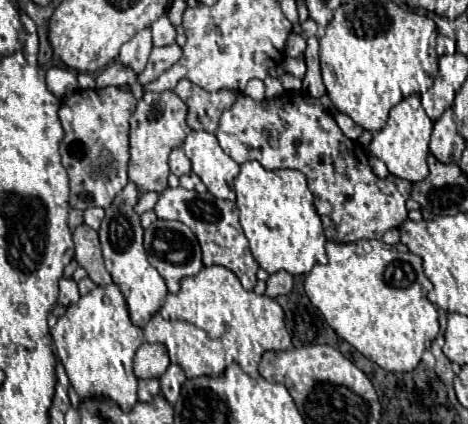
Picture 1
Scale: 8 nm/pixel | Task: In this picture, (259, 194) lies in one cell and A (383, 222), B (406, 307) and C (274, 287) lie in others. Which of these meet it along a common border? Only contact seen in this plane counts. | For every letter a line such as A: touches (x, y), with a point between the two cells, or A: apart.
A: touches (307, 185)
B: touches (320, 263)
C: touches (284, 270)

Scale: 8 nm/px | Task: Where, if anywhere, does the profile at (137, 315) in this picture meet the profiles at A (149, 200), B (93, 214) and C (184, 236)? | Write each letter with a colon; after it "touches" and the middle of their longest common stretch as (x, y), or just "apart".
A: touches (134, 205)
B: touches (102, 219)
C: touches (152, 265)

